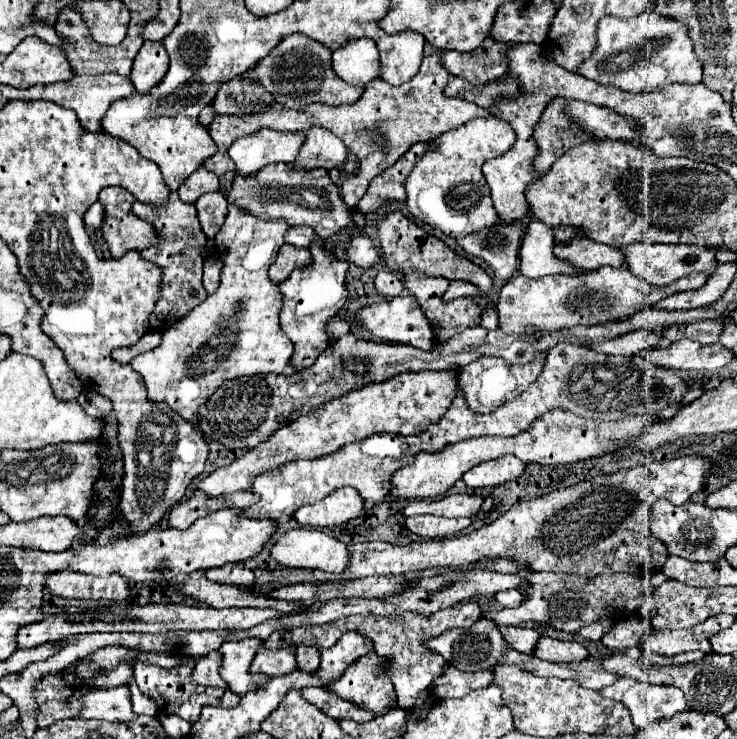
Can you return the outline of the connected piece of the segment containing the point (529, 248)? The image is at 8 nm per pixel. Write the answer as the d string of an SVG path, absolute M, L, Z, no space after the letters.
M532 221L520 247L520 273L534 279L553 274L575 275L583 271L556 259L552 255L552 247L554 247L552 229L544 223Z

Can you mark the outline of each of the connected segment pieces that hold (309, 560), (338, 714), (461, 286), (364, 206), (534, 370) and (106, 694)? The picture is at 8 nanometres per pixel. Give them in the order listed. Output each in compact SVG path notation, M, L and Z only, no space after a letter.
M300 527L300 529L292 529L292 531L284 533L276 541L270 555L284 567L320 569L320 571L328 571L328 573L342 573L350 563L350 551L348 551L346 543L342 543L336 537L326 535L318 529L308 529L308 527Z
M306 687L302 689L302 697L306 701L310 701L312 705L316 705L320 711L324 711L328 717L332 719L352 719L358 723L370 721L376 715L352 701L342 701L336 693L328 691L328 689L316 689L316 687Z
M450 281L450 287L446 291L446 299L456 299L456 297L476 297L480 295L480 289L474 285L468 285L466 281Z
M416 143L412 145L390 169L386 169L384 173L380 173L368 187L366 195L362 197L362 201L358 203L358 209L368 215L372 213L376 207L384 205L386 201L404 201L406 199L406 177L410 175L410 171L414 169L414 165L422 159L422 155L426 153L428 143Z
M480 357L480 361L474 361L472 365L462 367L462 371L458 375L458 387L464 391L464 399L474 413L492 413L506 401L518 399L520 393L526 391L536 381L536 377L542 371L542 365L544 365L542 357L538 357L532 365L524 365L524 367L508 365L506 361L500 361L500 357L498 359Z
M96 689L82 697L82 719L104 719L104 721L132 721L136 719L130 703L130 689Z

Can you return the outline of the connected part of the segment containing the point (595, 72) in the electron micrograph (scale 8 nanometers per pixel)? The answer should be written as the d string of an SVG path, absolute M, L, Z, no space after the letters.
M656 11L630 19L606 15L598 25L598 47L592 57L580 65L578 73L602 85L612 83L624 91L642 93L672 81L702 81L702 61L694 53L688 27L674 17Z

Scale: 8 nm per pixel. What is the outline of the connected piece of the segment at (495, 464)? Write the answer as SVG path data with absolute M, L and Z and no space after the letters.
M506 455L500 459L484 461L468 469L462 479L470 489L484 489L484 487L502 485L506 481L514 481L522 475L522 471L524 471L524 463L514 455Z

